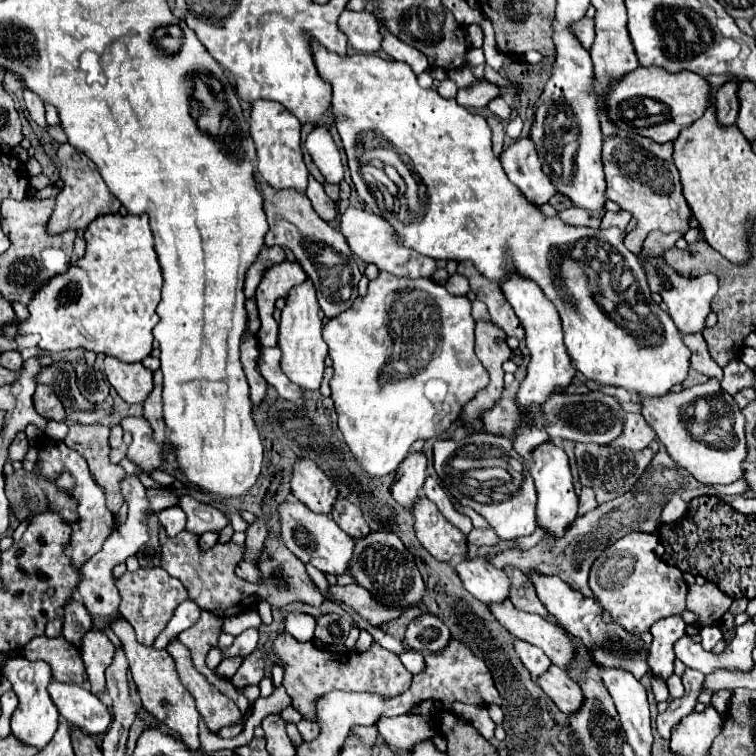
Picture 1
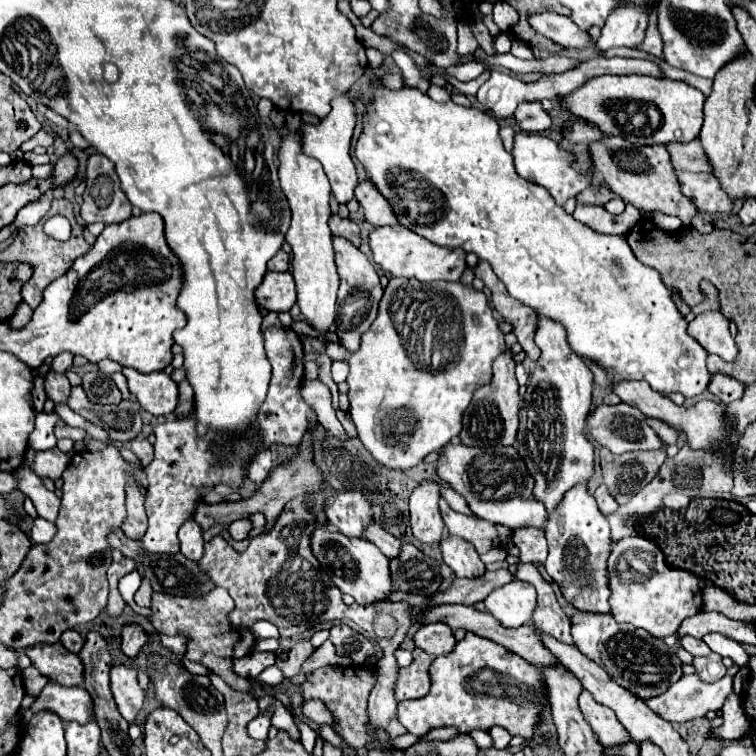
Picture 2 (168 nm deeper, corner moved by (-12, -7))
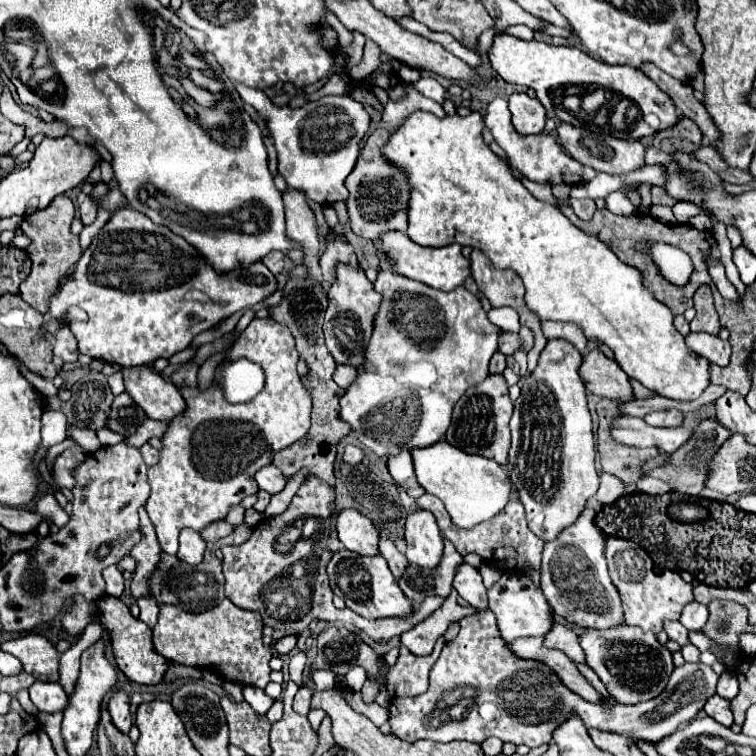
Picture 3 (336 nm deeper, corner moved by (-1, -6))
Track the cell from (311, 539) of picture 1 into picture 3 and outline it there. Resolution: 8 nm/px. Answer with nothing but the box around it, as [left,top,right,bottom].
[327,549,411,619]

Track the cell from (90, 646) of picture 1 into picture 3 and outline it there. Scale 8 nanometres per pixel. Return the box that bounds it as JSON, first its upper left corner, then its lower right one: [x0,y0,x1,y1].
[107,689,133,733]

